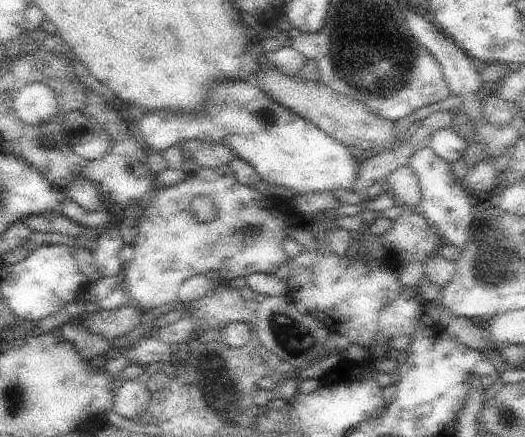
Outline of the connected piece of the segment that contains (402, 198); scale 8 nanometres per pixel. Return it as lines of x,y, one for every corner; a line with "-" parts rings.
401,166
389,174
385,185
393,193
398,203
406,204
411,209
419,208
420,183
410,166

